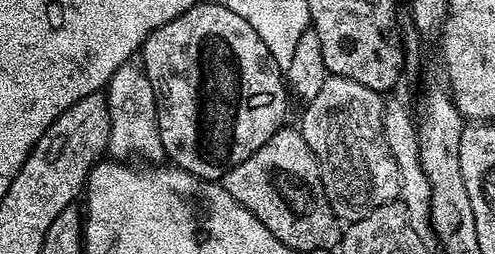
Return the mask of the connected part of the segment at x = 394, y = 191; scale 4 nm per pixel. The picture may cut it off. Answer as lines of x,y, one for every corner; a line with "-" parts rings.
330,75
319,94
304,108
299,130
307,146
311,146
311,154
315,154
323,190
338,221
362,220
371,210
392,204
400,197
401,171
395,158
391,158
383,132
385,100
382,93
359,86
359,82
351,82
351,78

